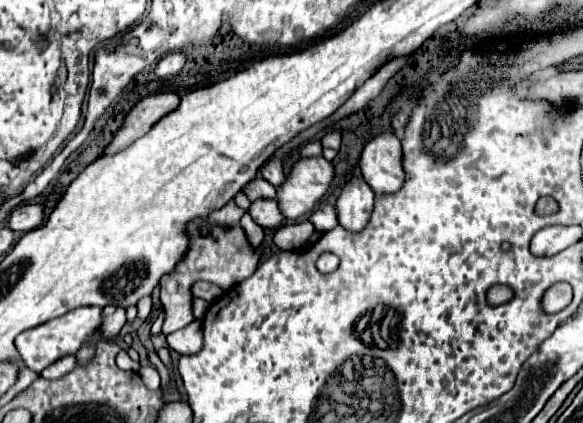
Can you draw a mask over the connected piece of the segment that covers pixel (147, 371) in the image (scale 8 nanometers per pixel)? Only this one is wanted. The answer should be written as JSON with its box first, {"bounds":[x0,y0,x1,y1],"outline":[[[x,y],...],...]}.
{"bounds":[138,365,160,389],"outline":[[[152,365],[140,367],[138,373],[140,373],[140,377],[142,377],[142,381],[146,383],[148,389],[160,389],[160,375],[158,375],[158,371]]]}

